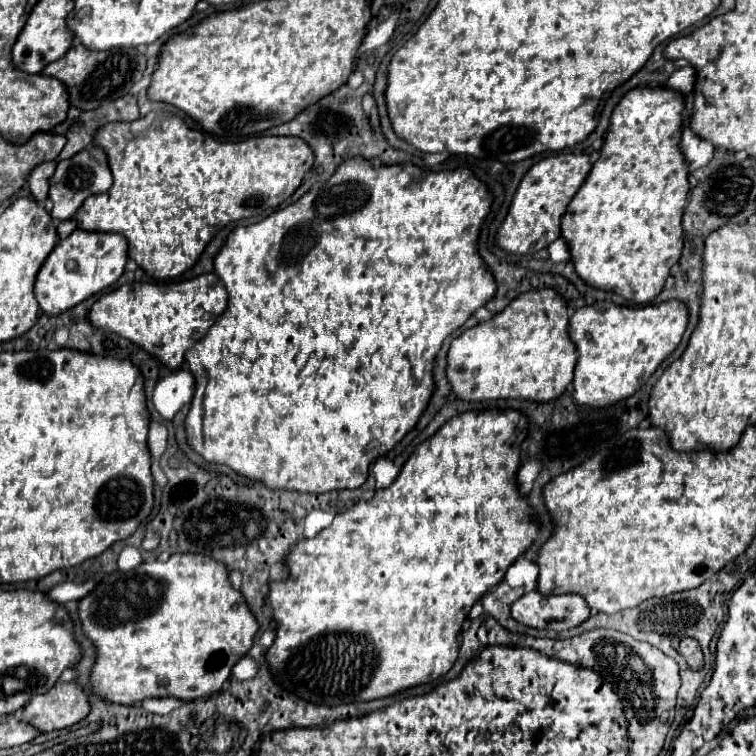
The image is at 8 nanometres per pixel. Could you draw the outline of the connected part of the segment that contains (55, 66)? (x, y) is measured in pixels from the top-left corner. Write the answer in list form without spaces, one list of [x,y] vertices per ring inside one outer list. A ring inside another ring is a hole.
[[[75,43],[65,57],[59,61],[49,63],[43,73],[49,77],[55,77],[65,83],[69,91],[71,105],[87,111],[97,109],[105,101],[115,101],[129,93],[129,89],[143,79],[143,73],[147,69],[147,57],[137,47],[121,47],[121,49],[107,49],[107,51],[89,51],[81,43]]]

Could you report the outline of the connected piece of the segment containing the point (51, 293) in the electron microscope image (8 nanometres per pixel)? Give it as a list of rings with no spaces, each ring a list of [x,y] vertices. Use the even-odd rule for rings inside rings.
[[[75,229],[67,239],[61,239],[45,259],[35,281],[35,299],[43,313],[61,315],[79,305],[101,289],[113,285],[125,271],[127,241],[117,233],[93,233]]]

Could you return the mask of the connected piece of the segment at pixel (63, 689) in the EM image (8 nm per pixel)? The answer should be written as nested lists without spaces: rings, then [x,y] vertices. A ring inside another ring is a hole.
[[[77,681],[57,683],[45,695],[33,697],[21,711],[19,717],[49,733],[55,729],[67,729],[83,721],[91,711],[89,695]]]

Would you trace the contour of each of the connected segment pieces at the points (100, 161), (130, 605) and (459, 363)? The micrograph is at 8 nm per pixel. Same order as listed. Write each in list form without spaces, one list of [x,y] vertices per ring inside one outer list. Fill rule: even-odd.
[[[89,147],[79,151],[77,155],[73,155],[71,159],[59,161],[55,175],[51,177],[51,189],[49,189],[49,197],[53,201],[53,209],[51,209],[51,217],[65,221],[75,217],[77,209],[83,205],[83,201],[89,195],[99,195],[105,193],[113,183],[109,165],[107,165],[107,155],[101,147]]]
[[[179,553],[179,555],[171,555],[165,563],[163,561],[147,561],[147,563],[139,565],[137,569],[131,569],[125,573],[115,571],[115,573],[107,575],[95,591],[91,591],[85,599],[81,599],[79,621],[83,625],[85,635],[89,635],[89,639],[97,647],[97,663],[91,673],[93,691],[99,697],[105,697],[107,701],[121,703],[121,705],[135,705],[147,697],[177,697],[181,701],[193,701],[193,699],[207,699],[209,695],[219,693],[223,683],[229,681],[233,665],[251,649],[255,633],[259,631],[259,623],[257,623],[255,615],[251,613],[247,599],[243,597],[243,593],[239,589],[235,589],[229,583],[227,565],[221,565],[221,561],[213,561],[213,557],[205,557],[203,553]]]
[[[539,289],[517,297],[485,323],[465,329],[447,355],[447,377],[463,401],[489,399],[557,399],[573,381],[577,349],[569,339],[571,309],[555,289]]]

